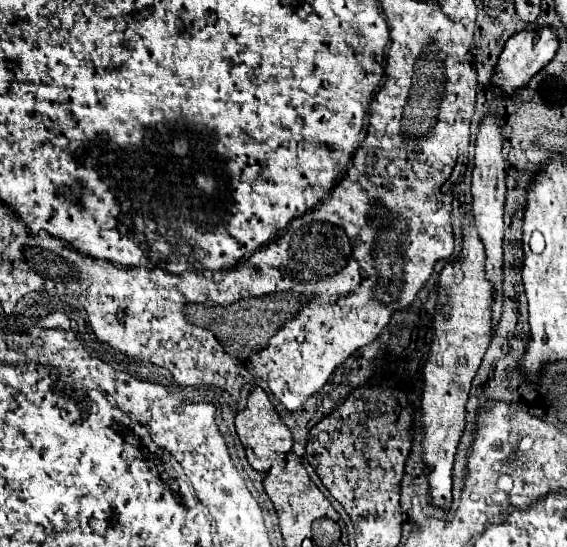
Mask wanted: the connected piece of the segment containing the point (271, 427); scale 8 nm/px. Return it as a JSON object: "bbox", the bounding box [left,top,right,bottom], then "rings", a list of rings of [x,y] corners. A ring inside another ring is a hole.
{"bbox":[236,386,292,474],"rings":[[[260,386],[252,388],[246,406],[236,414],[236,432],[240,436],[240,442],[244,444],[250,466],[262,474],[268,472],[270,466],[278,460],[284,460],[284,456],[292,450],[292,432],[278,416],[272,402],[268,400],[268,394]]]}

